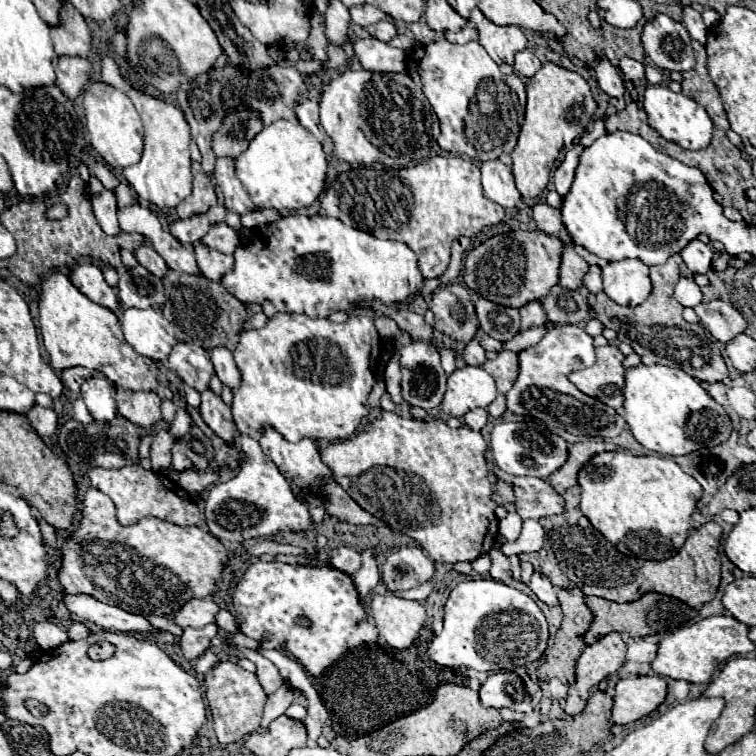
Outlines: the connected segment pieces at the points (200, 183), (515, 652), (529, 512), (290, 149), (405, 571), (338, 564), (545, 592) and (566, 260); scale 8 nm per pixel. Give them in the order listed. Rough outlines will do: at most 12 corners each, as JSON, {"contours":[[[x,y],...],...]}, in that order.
{"contours":[[[192,163],[194,189],[176,213],[180,219],[216,205],[210,175]],[[458,583],[428,646],[442,667],[514,669],[548,625],[522,591]],[[512,477],[516,513],[540,519],[564,511],[564,499],[538,477]],[[286,119],[236,159],[256,207],[298,211],[324,191],[316,137]],[[400,547],[380,573],[390,591],[432,579],[434,561],[420,547]],[[338,547],[332,551],[332,567],[352,575],[359,570],[361,554]],[[540,573],[528,587],[548,607],[558,605],[554,585]],[[564,245],[560,285],[582,287],[588,263]]]}

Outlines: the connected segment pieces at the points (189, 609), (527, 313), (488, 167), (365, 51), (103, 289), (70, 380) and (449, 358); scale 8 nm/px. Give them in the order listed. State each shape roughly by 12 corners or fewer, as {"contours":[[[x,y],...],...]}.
{"contours":[[[190,599],[174,619],[200,629],[216,621],[220,607],[210,599]],[[540,301],[520,309],[522,329],[546,323],[546,311]],[[500,159],[482,163],[484,195],[516,207],[522,199],[512,169]],[[356,39],[354,55],[368,71],[406,69],[406,53],[378,39]],[[92,263],[72,269],[70,281],[92,301],[112,311],[116,291]],[[86,367],[64,369],[62,383],[70,391],[78,391],[82,381],[92,375]],[[440,349],[446,375],[456,369],[454,353]]]}

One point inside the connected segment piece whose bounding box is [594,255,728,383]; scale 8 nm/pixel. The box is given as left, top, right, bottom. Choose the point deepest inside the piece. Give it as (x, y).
(656, 329)

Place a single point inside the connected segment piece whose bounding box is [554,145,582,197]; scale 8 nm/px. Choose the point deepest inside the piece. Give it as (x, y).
(564, 175)

